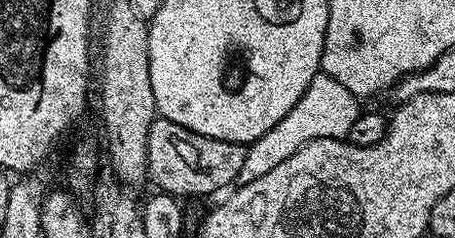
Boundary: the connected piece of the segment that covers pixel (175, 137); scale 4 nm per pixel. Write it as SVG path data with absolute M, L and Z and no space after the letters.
M158 115L148 131L146 176L149 184L155 185L155 190L172 193L179 199L202 197L217 189L225 190L237 182L240 167L244 167L246 150L247 146L240 143L188 131L188 127L180 127L180 123L172 123L172 119Z

